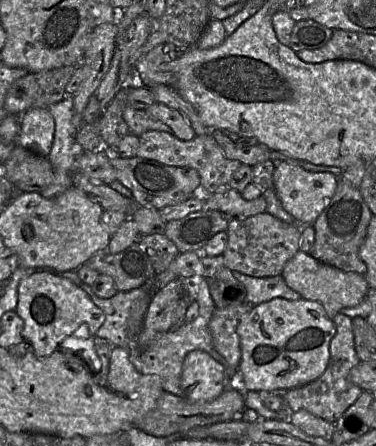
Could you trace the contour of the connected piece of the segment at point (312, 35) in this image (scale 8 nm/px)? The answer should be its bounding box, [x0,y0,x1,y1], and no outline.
[290,19,332,52]

